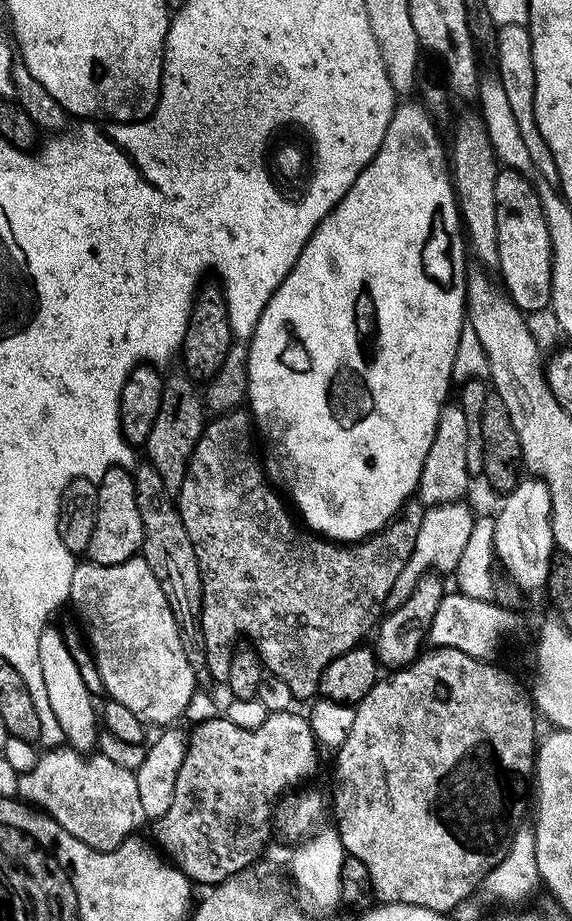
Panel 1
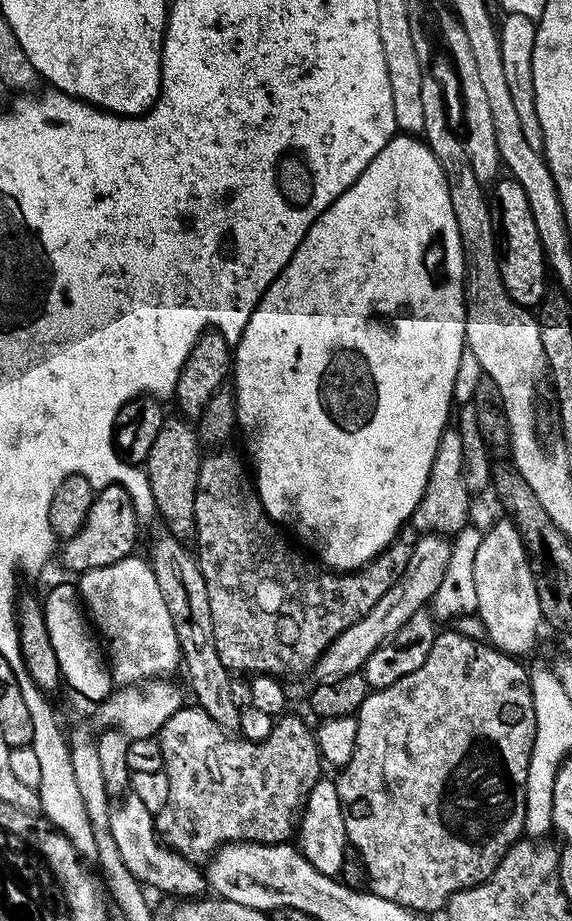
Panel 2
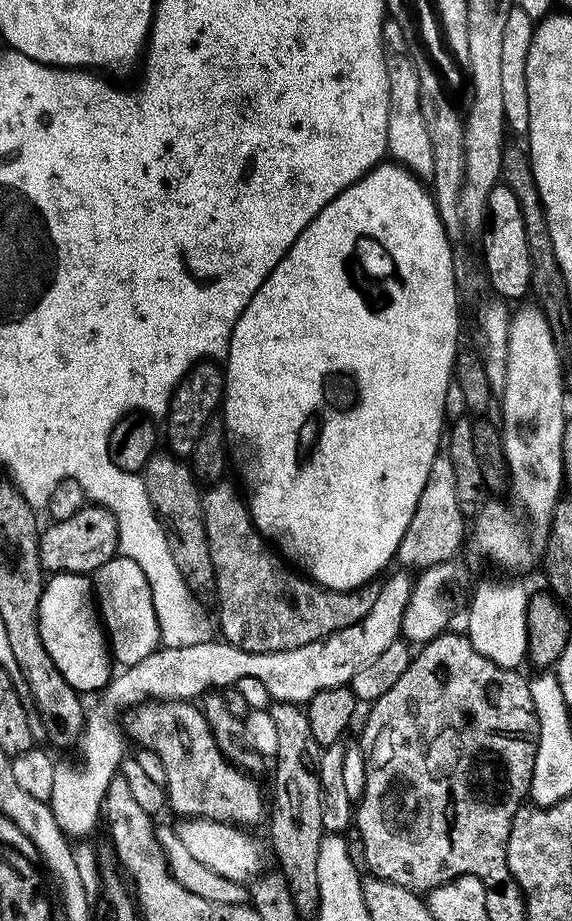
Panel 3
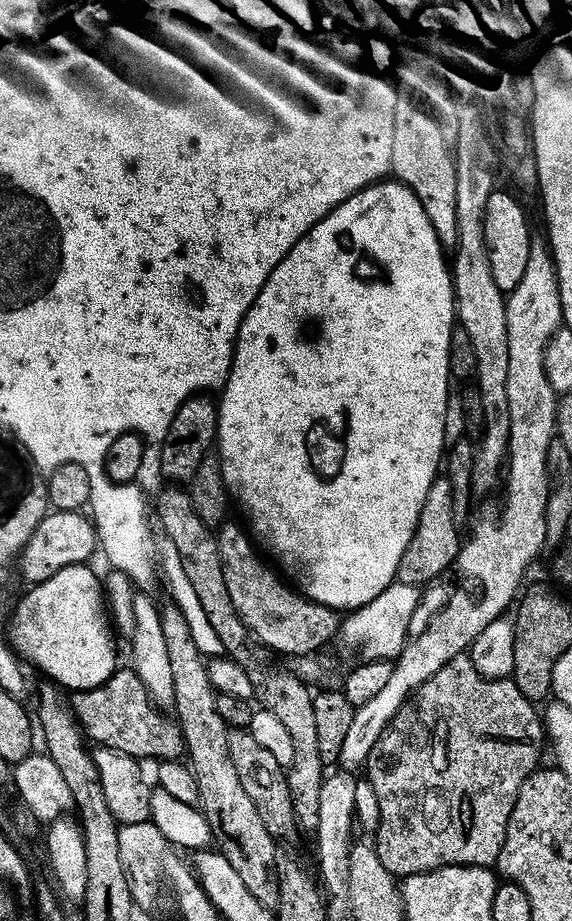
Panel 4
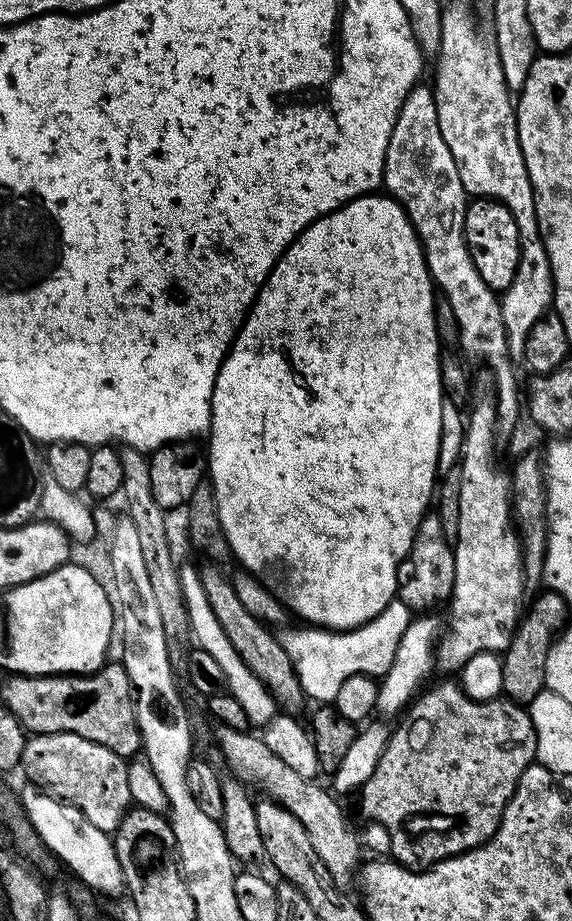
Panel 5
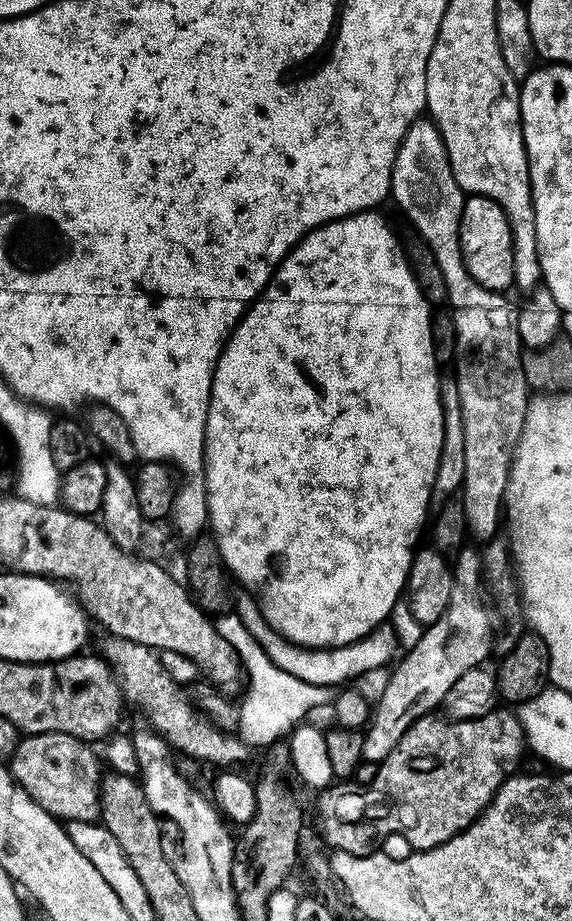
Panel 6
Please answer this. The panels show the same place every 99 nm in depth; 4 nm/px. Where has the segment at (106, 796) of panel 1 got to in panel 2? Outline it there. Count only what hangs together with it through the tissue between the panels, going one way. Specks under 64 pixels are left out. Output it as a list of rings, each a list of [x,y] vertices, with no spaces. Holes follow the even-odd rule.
[[[133,794],[125,795],[123,799],[125,800],[120,805],[117,803],[111,809],[109,828],[126,866],[141,885],[149,889],[150,887],[157,888],[158,891],[165,892],[168,896],[180,896],[178,898],[196,898],[207,893],[209,885],[205,873],[196,864],[185,859],[182,853],[162,843],[160,833],[156,831],[154,816],[142,804],[141,799]]]

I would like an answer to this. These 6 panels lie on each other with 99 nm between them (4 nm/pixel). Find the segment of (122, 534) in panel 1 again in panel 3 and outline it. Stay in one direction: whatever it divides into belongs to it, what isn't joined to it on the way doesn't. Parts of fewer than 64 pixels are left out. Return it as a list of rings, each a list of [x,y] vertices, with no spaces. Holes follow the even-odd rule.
[[[85,506],[70,518],[49,523],[48,529],[40,532],[40,565],[45,573],[78,572],[94,574],[104,563],[117,555],[119,530],[115,515],[110,509]]]

